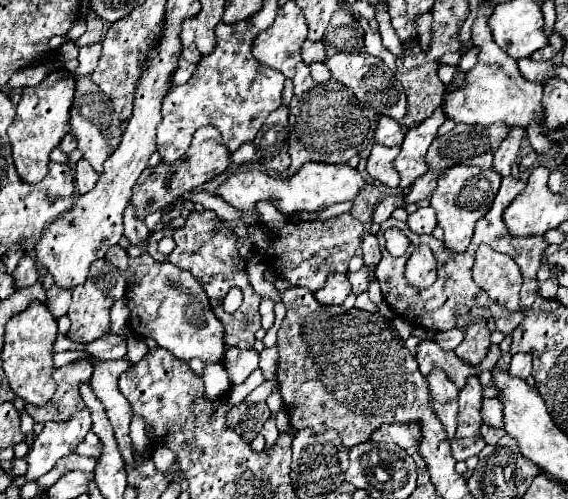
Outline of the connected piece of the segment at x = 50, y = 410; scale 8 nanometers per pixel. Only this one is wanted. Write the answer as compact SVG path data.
M74 361L54 371L54 381L58 383L58 389L50 403L44 407L32 407L26 405L26 413L34 419L34 423L46 423L46 421L66 421L72 413L80 411L84 407L82 397L78 395L78 383L82 379L90 379L92 365L88 361Z

